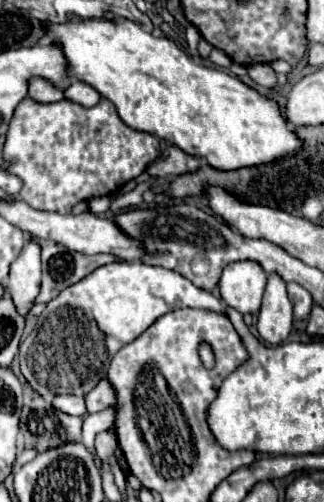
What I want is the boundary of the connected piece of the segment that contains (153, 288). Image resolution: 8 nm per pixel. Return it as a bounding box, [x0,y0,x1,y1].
[20,261,226,401]

